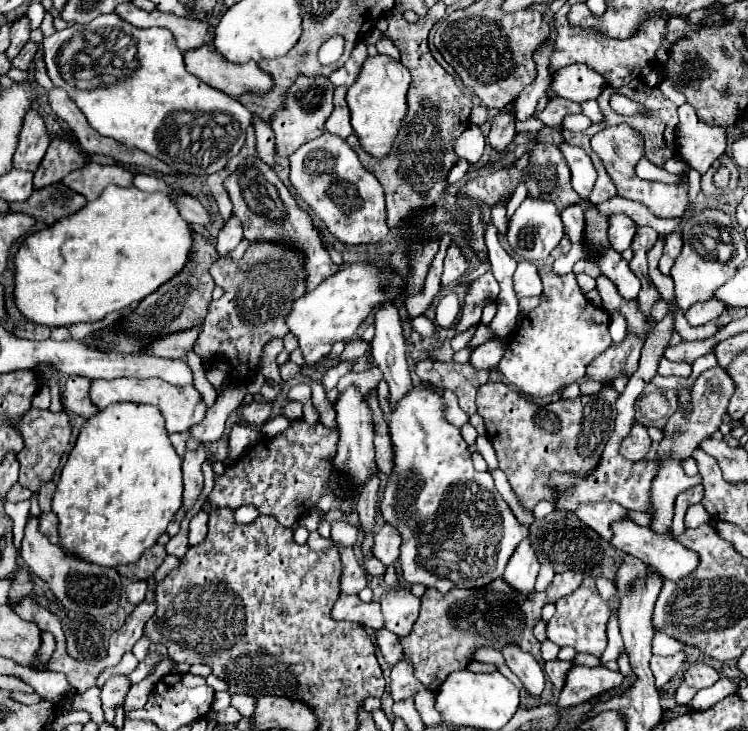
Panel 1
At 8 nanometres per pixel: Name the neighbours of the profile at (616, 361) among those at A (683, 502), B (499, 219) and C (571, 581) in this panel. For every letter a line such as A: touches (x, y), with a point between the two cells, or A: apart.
A: apart
B: apart
C: apart

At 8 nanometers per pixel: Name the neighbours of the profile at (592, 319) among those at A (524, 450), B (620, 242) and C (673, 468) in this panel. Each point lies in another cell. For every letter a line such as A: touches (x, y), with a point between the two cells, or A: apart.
A: touches (519, 390)
B: apart
C: apart

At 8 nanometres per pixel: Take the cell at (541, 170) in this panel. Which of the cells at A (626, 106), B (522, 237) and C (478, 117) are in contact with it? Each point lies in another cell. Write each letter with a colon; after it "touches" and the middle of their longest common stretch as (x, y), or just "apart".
A: apart
B: touches (546, 200)
C: apart

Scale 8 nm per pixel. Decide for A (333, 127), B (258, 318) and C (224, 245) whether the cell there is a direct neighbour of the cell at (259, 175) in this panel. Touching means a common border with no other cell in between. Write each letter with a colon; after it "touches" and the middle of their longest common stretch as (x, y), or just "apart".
A: apart
B: touches (291, 245)
C: touches (241, 224)

